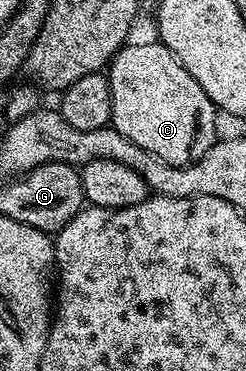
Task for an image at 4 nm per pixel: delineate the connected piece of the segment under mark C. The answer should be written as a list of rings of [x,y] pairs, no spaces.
[[[127,43],[114,55],[108,66],[112,91],[112,127],[132,139],[132,143],[160,155],[164,163],[190,165],[198,161],[219,140],[219,110],[208,99],[204,87],[188,75],[167,45]]]

